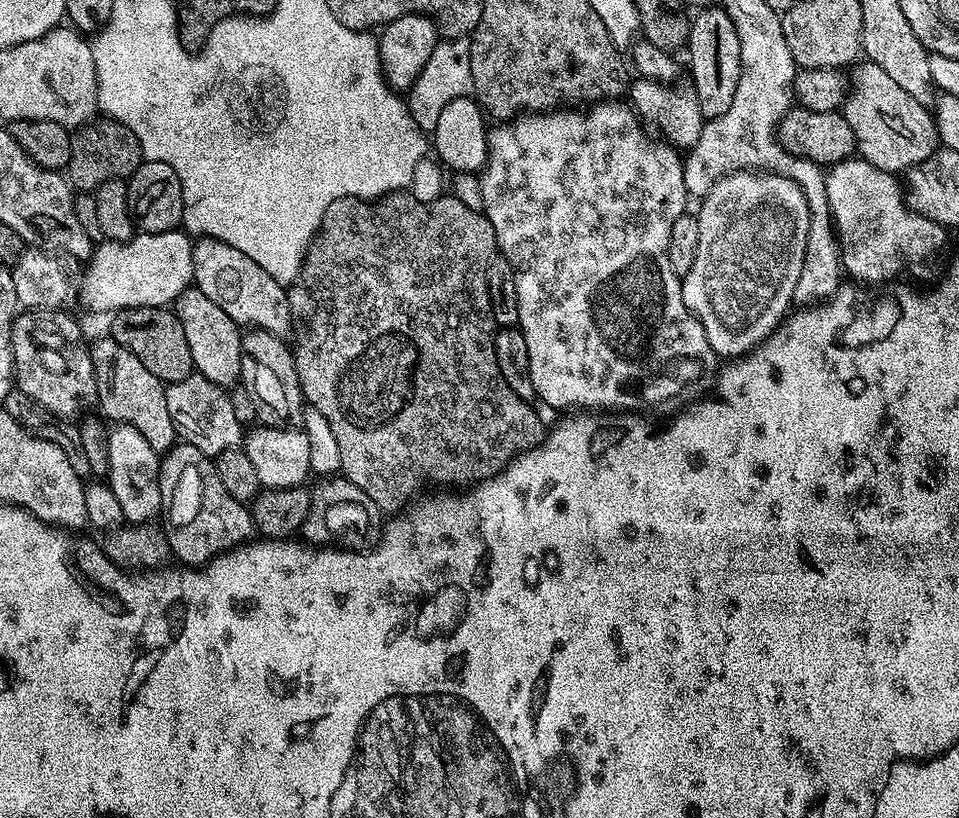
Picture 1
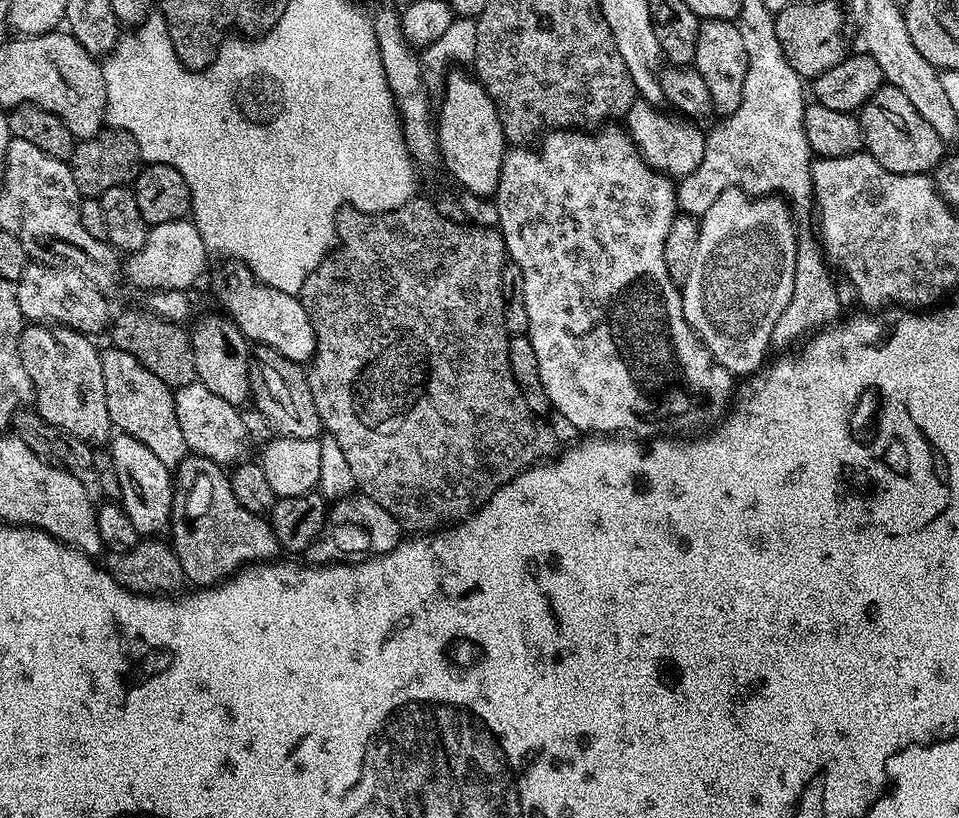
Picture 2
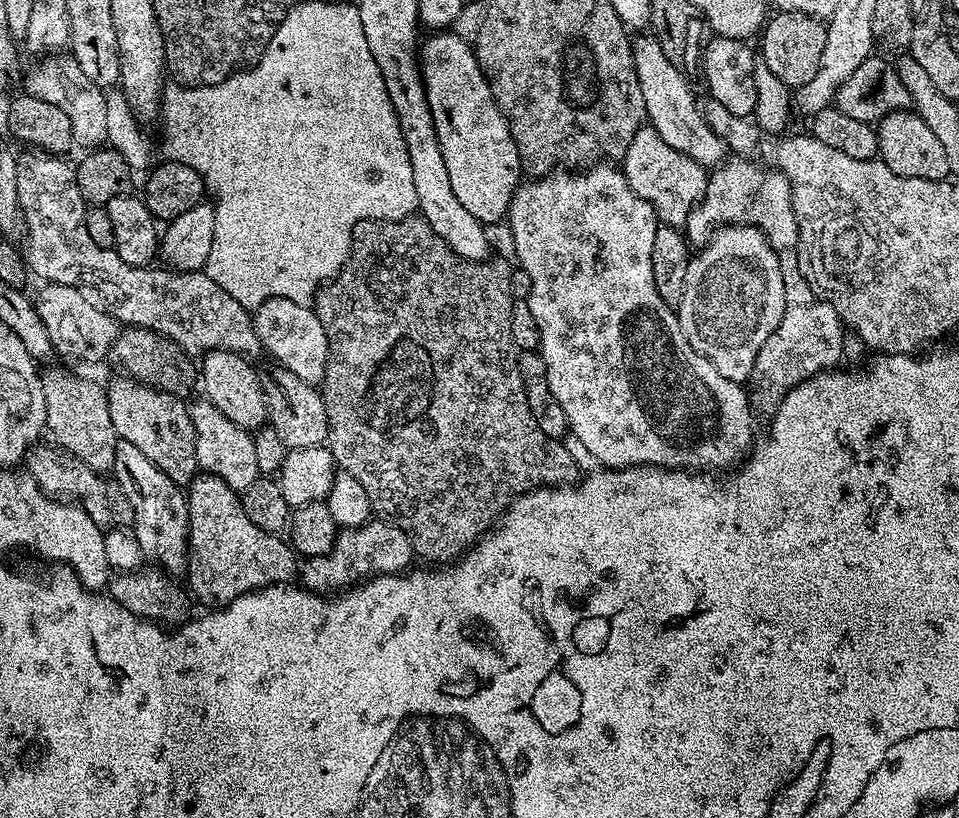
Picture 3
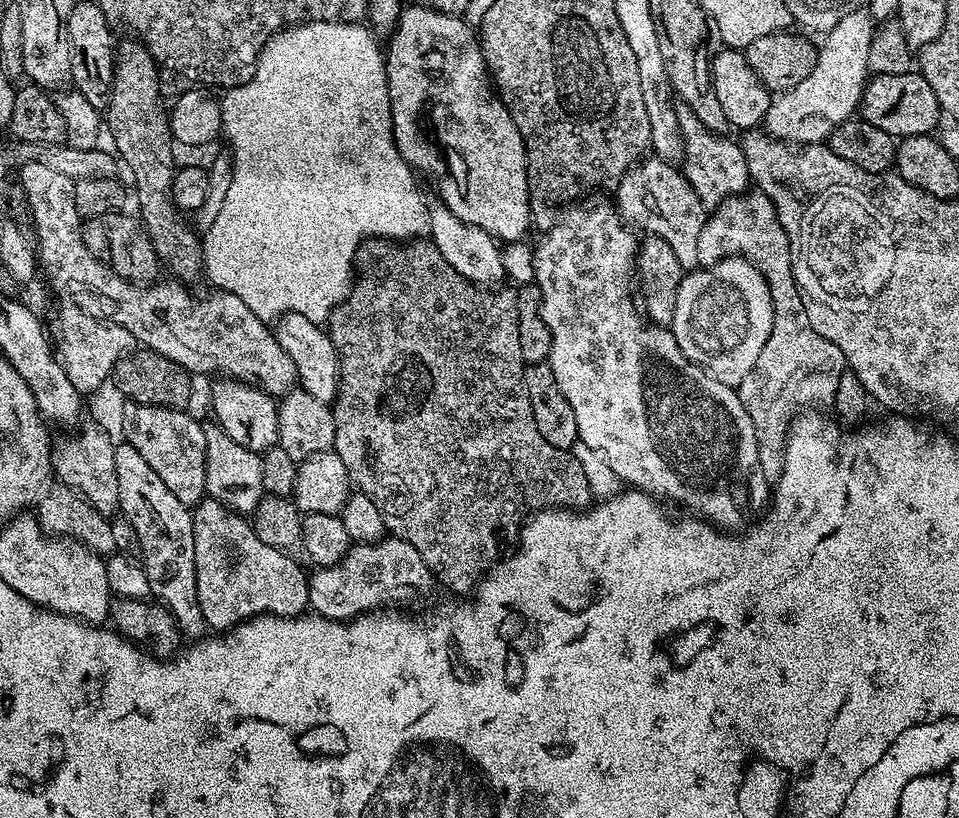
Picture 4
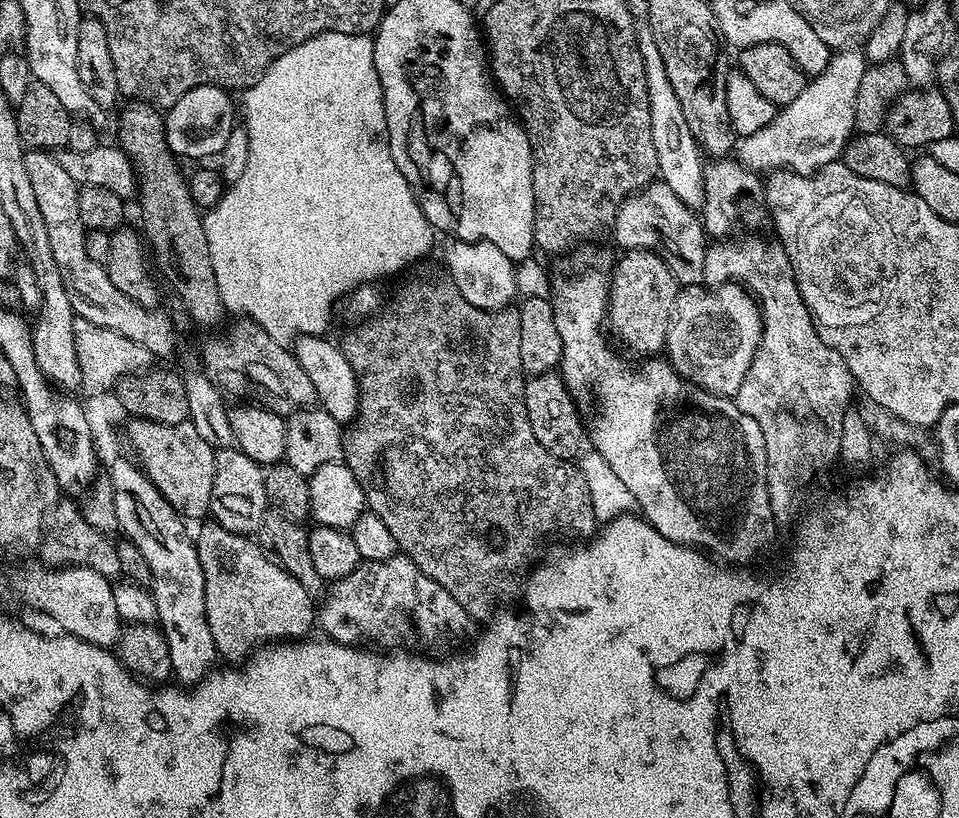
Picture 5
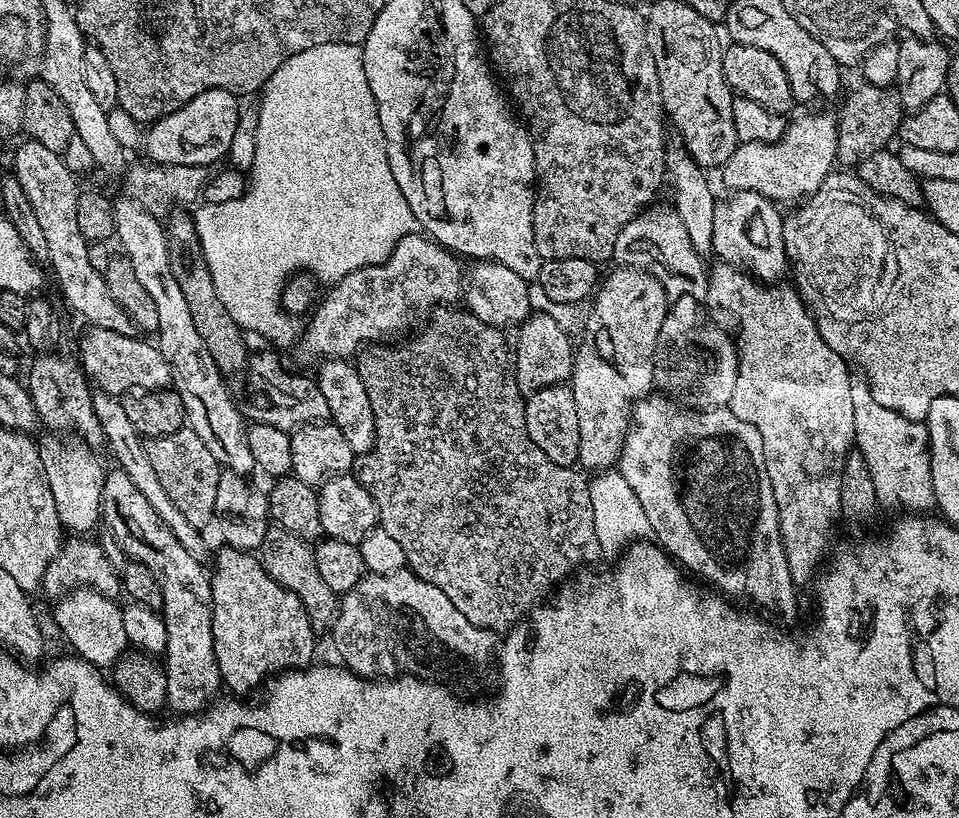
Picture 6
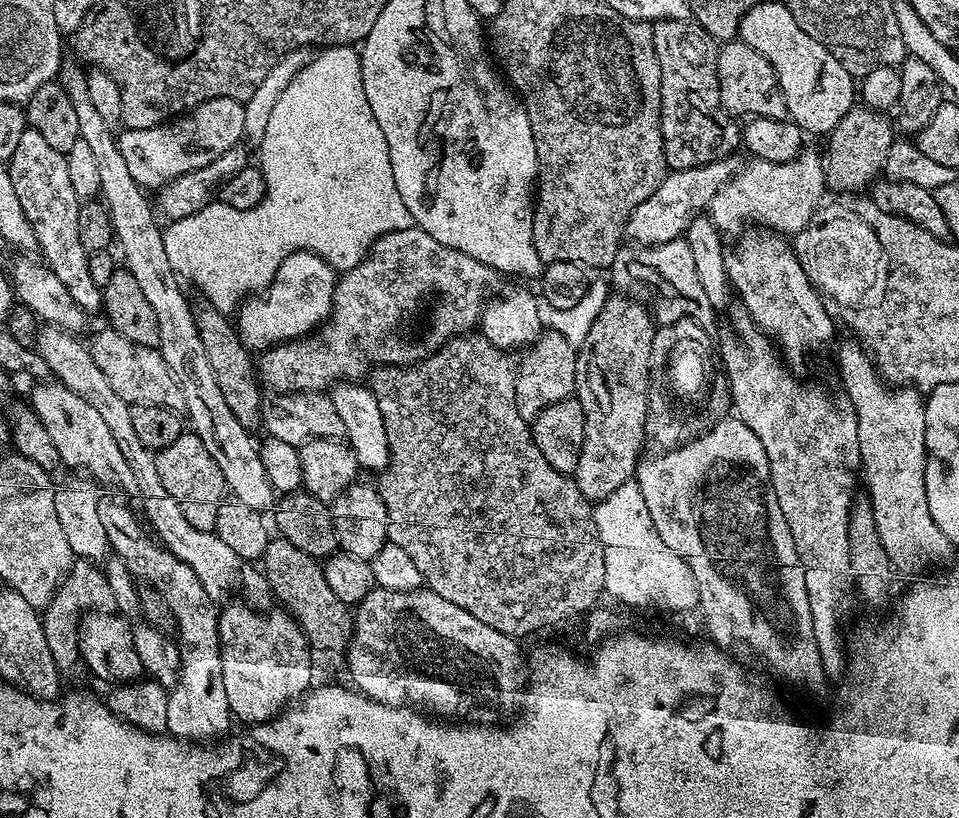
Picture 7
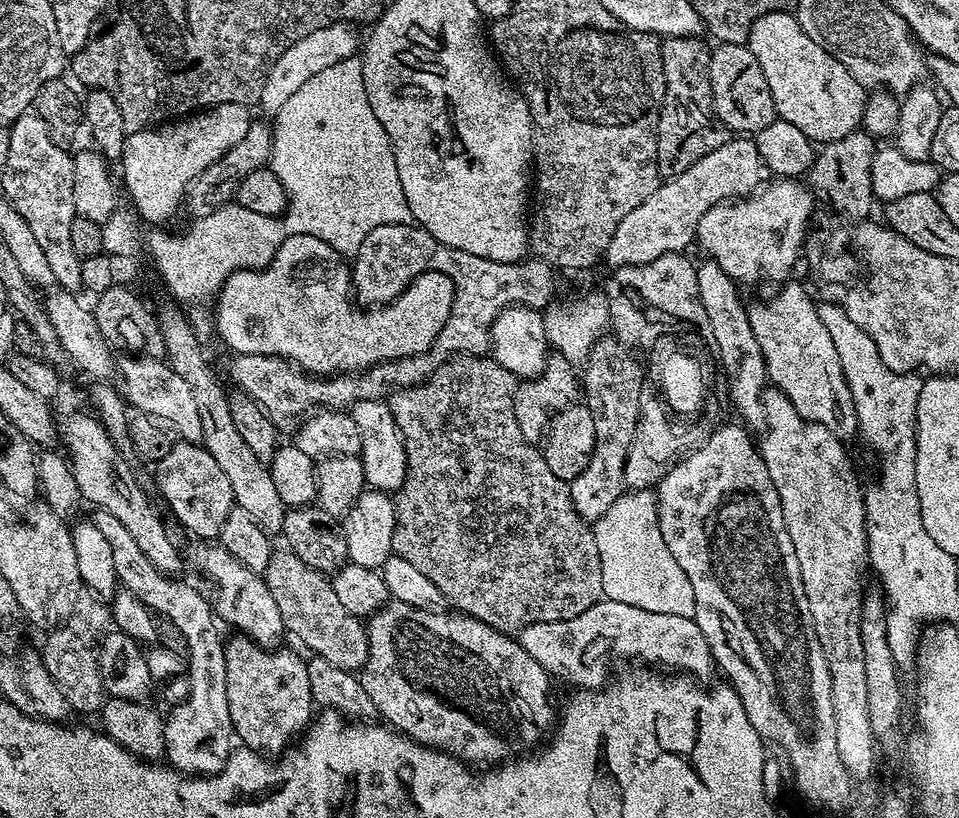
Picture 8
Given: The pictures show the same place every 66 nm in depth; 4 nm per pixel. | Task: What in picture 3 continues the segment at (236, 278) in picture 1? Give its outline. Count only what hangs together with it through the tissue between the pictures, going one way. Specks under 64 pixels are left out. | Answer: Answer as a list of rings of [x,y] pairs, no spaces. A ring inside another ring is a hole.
[[[286,299],[268,300],[255,309],[254,323],[261,349],[269,352],[279,367],[290,370],[290,374],[298,374],[302,382],[323,385],[328,365],[328,339],[322,322],[308,304]]]

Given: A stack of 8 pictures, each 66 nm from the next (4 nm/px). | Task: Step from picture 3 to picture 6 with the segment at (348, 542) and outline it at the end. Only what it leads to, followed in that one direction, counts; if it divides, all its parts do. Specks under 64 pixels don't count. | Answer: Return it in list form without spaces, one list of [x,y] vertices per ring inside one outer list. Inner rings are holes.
[[[411,570],[391,572],[388,576],[378,576],[375,574],[361,576],[360,581],[350,591],[343,593],[339,597],[336,614],[330,625],[331,632],[332,644],[336,647],[337,654],[340,655],[339,663],[347,668],[349,672],[354,672],[357,676],[363,676],[365,678],[391,678],[397,675],[397,673],[400,673],[421,678],[431,678],[437,682],[452,682],[452,679],[459,672],[476,672],[479,668],[486,667],[491,660],[493,663],[494,657],[498,652],[497,633],[474,626],[470,622],[470,618],[465,618],[454,607],[454,602],[450,602],[450,598],[446,598],[446,594],[442,594],[442,590],[438,590],[438,586],[430,586],[430,582],[418,578]]]

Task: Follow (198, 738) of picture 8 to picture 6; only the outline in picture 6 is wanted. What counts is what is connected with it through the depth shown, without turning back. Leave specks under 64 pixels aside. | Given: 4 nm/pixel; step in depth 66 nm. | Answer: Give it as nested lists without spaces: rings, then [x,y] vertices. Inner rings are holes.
[[[116,468],[105,471],[104,473],[104,489],[102,490],[102,498],[100,499],[100,515],[104,526],[108,526],[112,531],[114,539],[120,543],[120,548],[125,553],[125,557],[142,562],[154,574],[154,578],[158,582],[158,586],[162,590],[162,602],[164,607],[162,615],[164,617],[164,625],[166,626],[166,646],[168,647],[166,653],[166,667],[164,673],[166,674],[166,694],[168,695],[167,707],[173,708],[173,713],[176,714],[199,714],[208,707],[210,701],[217,695],[216,691],[221,691],[222,681],[220,679],[220,671],[218,670],[218,662],[214,658],[214,630],[212,629],[212,581],[209,573],[202,565],[196,561],[197,557],[193,553],[186,550],[186,546],[182,546],[182,542],[178,542],[178,538],[174,538],[174,534],[162,522],[162,518],[158,518],[158,514],[154,514],[154,506],[150,506],[150,502],[146,502],[146,494],[142,494],[142,490],[138,490],[138,486],[132,481],[131,471]]]

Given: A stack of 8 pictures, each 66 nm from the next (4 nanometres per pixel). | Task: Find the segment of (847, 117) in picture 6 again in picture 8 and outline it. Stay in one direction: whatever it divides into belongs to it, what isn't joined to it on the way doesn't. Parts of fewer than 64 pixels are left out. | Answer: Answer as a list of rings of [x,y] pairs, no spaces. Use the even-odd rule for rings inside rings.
[[[864,130],[846,134],[846,138],[838,138],[834,142],[823,145],[816,153],[816,161],[806,172],[806,180],[811,191],[820,196],[828,204],[833,204],[840,212],[845,212],[852,222],[859,222],[873,215],[872,179],[870,166],[878,144]]]

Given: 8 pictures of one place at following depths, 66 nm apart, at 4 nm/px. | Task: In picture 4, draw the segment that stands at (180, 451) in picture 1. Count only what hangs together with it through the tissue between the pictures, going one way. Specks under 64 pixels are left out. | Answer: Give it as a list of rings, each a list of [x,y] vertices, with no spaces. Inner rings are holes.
[[[205,498],[191,509],[192,525],[194,526],[194,574],[196,575],[196,597],[198,606],[202,610],[202,618],[205,625],[212,630],[227,630],[236,627],[237,624],[244,623],[245,620],[252,620],[256,616],[298,616],[308,608],[308,577],[307,571],[300,569],[300,564],[296,558],[282,550],[274,550],[274,546],[266,546],[262,538],[252,529],[251,523],[243,515],[231,512],[222,502]]]

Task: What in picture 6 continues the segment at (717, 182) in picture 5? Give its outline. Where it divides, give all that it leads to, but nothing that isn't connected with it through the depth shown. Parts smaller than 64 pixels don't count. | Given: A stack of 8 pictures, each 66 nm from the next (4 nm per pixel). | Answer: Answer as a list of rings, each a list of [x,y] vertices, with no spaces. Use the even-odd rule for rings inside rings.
[[[733,191],[729,200],[721,199],[714,210],[714,238],[712,252],[717,261],[732,264],[735,268],[742,268],[761,282],[776,282],[781,279],[783,272],[790,268],[786,233],[782,227],[781,209],[773,201],[767,200],[757,192]]]

